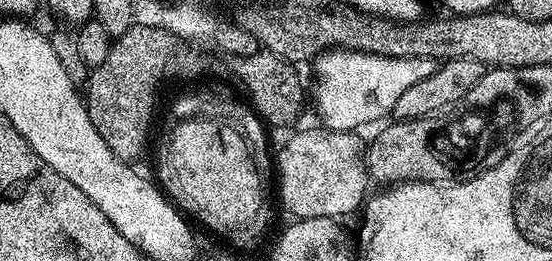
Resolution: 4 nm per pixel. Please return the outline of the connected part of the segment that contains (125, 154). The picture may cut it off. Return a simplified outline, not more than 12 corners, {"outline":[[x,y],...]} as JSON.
{"outline":[[132,27],[92,66],[83,100],[120,161],[145,149],[158,58]]}

